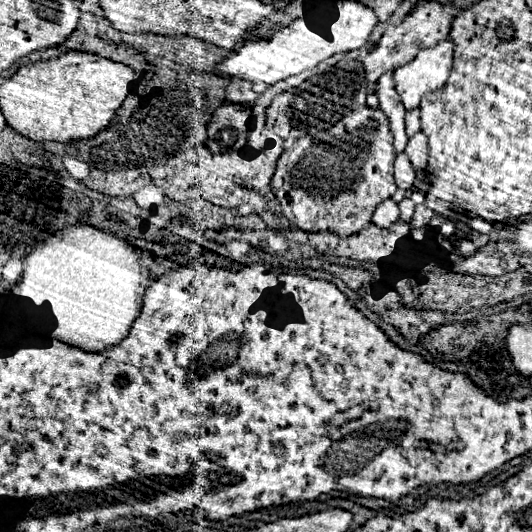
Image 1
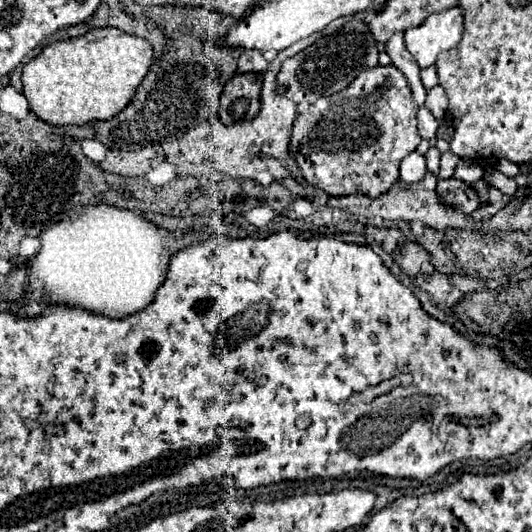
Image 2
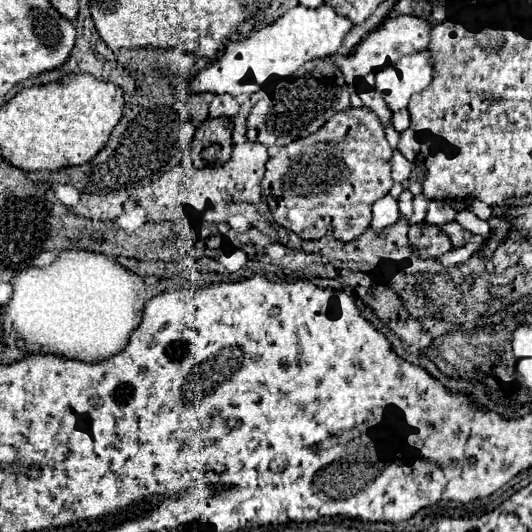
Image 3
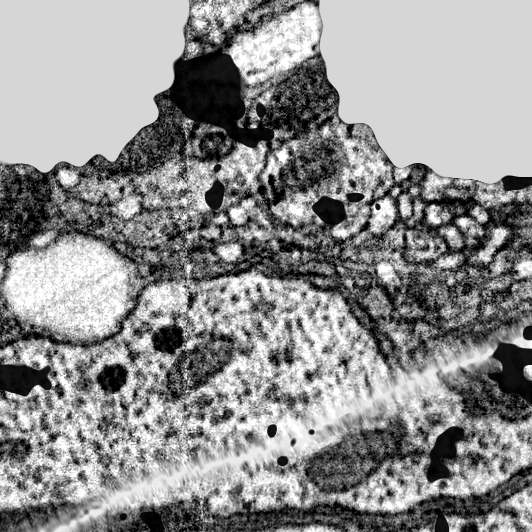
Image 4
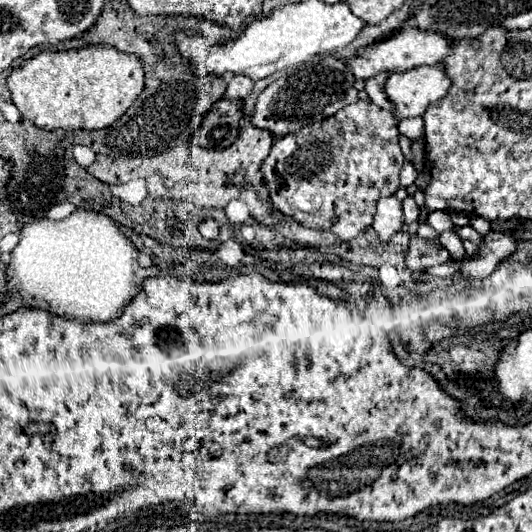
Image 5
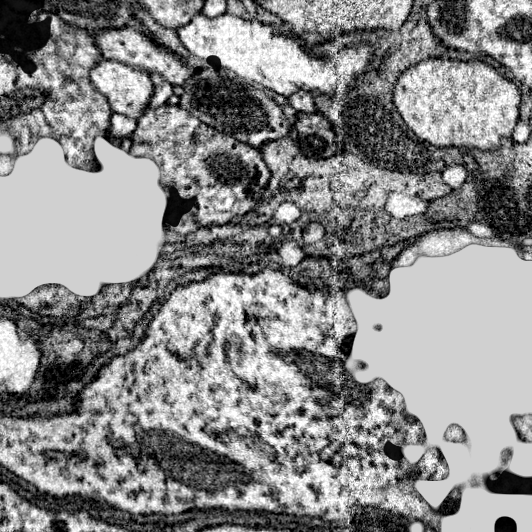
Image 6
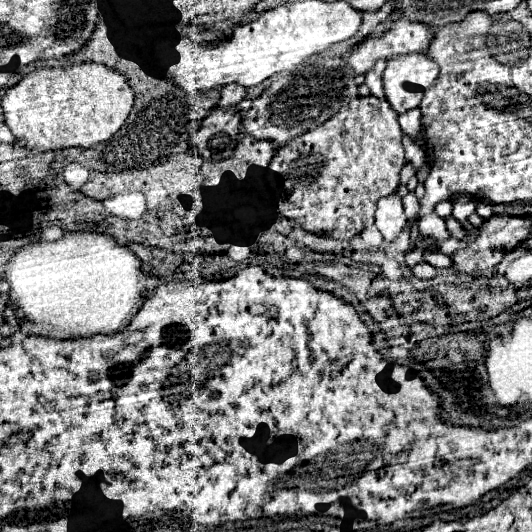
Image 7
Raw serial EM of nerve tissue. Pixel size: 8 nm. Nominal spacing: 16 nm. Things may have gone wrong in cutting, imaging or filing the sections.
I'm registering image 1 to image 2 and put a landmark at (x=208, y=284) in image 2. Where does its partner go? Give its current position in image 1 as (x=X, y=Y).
(x=182, y=316)

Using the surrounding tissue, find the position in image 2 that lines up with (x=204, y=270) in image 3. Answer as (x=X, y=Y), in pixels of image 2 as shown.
(x=231, y=227)

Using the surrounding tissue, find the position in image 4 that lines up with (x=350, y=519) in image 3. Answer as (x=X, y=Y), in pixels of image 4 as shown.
(x=348, y=508)

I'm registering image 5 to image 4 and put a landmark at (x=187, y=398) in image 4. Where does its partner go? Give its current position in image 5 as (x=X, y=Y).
(x=200, y=394)

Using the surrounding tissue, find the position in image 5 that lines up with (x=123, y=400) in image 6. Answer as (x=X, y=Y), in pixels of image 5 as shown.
(x=410, y=412)

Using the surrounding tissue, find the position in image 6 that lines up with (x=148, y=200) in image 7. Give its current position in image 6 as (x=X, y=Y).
(x=385, y=201)

